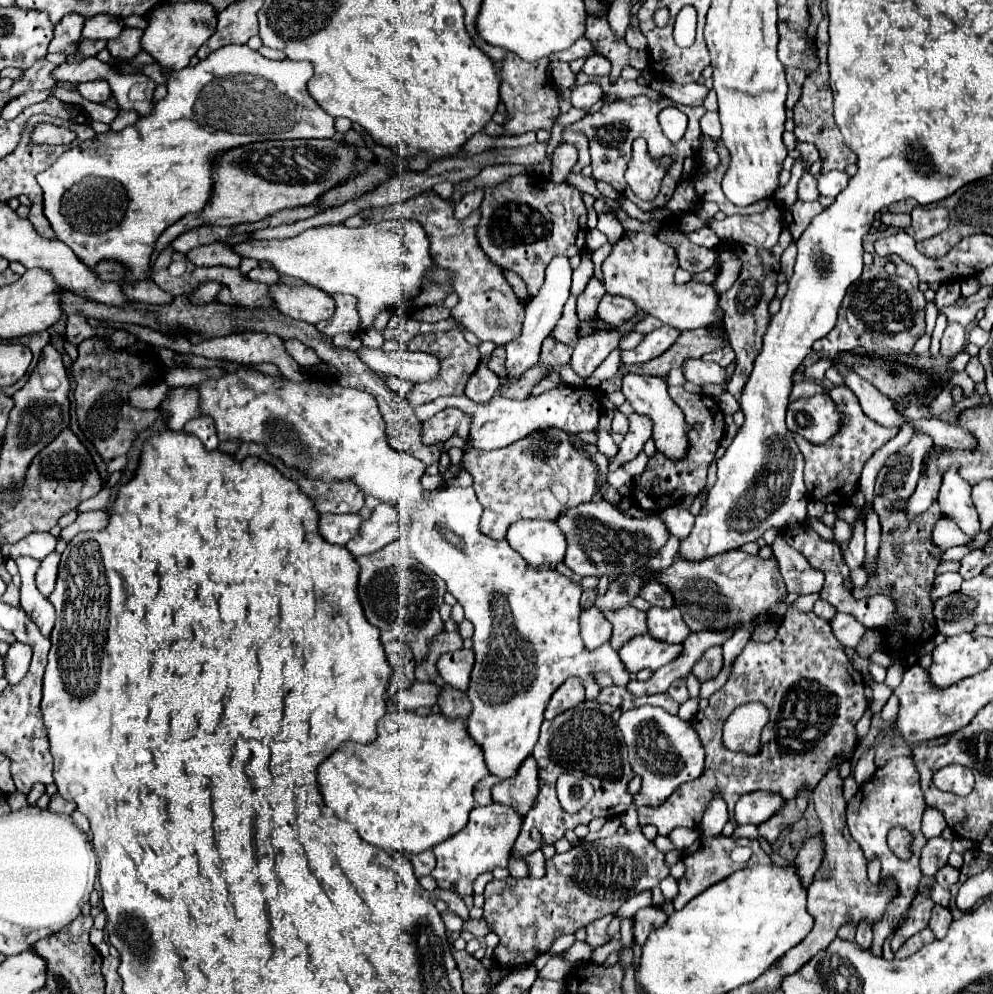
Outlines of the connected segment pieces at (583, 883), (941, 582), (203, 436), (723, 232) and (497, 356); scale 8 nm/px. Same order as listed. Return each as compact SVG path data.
M630 806L628 812L624 812L624 834L614 834L610 838L602 838L598 844L578 844L566 854L554 854L550 860L546 860L546 874L542 878L512 878L506 880L492 880L484 890L484 918L492 932L500 936L500 944L494 950L494 962L498 968L518 968L518 966L530 966L534 960L548 952L554 940L562 934L574 934L578 928L588 926L590 922L606 916L616 914L618 908L632 896L640 894L642 890L650 890L660 884L662 878L670 874L670 870L664 866L664 854L648 842L648 838L642 834L642 826L638 824L638 808Z
M946 572L946 574L940 574L940 576L934 580L932 600L938 600L938 598L942 598L944 594L952 594L952 592L960 590L962 580L964 580L964 578L962 578L958 572Z
M196 418L196 420L190 420L190 424L186 424L184 426L184 430L186 432L192 432L192 434L196 434L202 442L204 442L204 446L208 446L208 448L216 448L218 446L218 436L216 436L216 428L214 428L214 420L212 418Z
M773 202L762 214L733 215L722 222L712 218L708 226L720 238L724 236L722 242L742 242L758 248L771 249L778 242L783 219L782 209Z
M496 348L496 350L494 350L494 354L492 354L492 358L490 358L490 362L488 362L488 368L490 368L492 372L496 372L500 378L504 378L504 376L506 376L504 360L506 360L504 350L502 350L502 348Z

